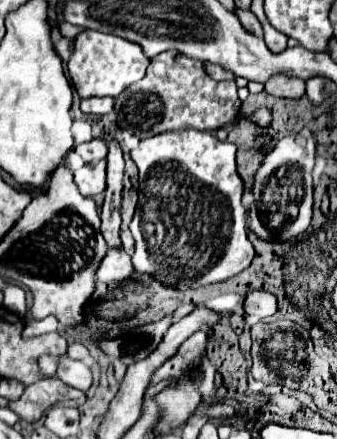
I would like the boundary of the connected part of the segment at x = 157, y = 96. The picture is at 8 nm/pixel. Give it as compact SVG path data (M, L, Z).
M166 51L150 61L146 77L140 83L132 83L132 87L126 87L116 97L114 111L118 113L118 127L132 129L140 139L182 127L216 131L238 119L242 101L236 89L234 81L210 79L204 71L204 61L180 55L178 51Z

